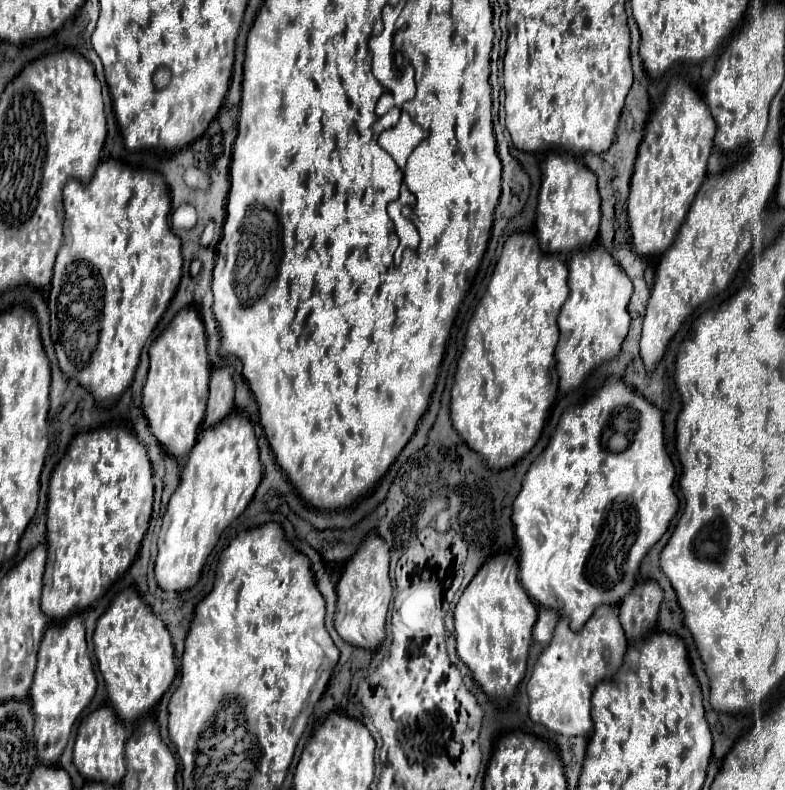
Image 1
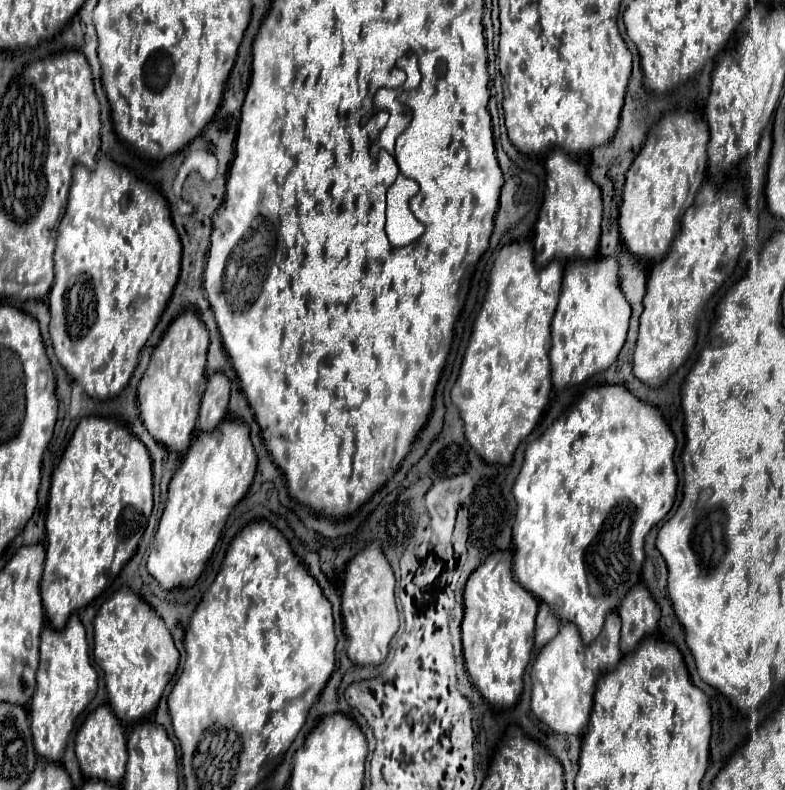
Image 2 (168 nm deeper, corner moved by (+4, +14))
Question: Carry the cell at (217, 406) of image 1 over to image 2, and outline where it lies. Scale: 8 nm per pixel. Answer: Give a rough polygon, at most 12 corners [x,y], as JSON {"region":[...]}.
{"region":[[208,377],[198,431],[214,431],[228,415],[230,381]]}

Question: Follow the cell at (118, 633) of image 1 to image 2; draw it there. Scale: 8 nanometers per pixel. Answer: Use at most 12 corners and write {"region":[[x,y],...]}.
{"region":[[122,587],[94,619],[94,659],[122,723],[152,715],[180,653]]}

